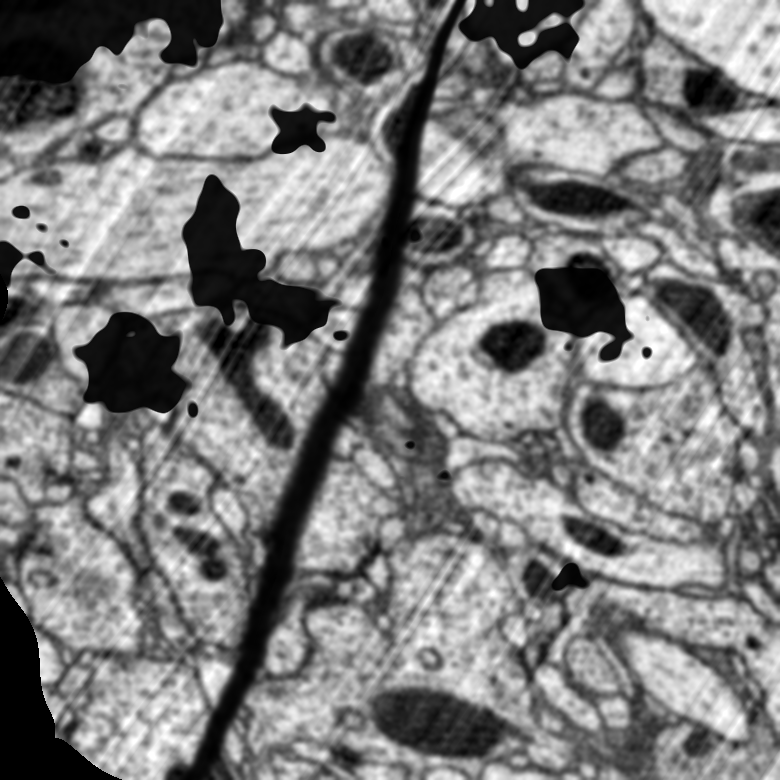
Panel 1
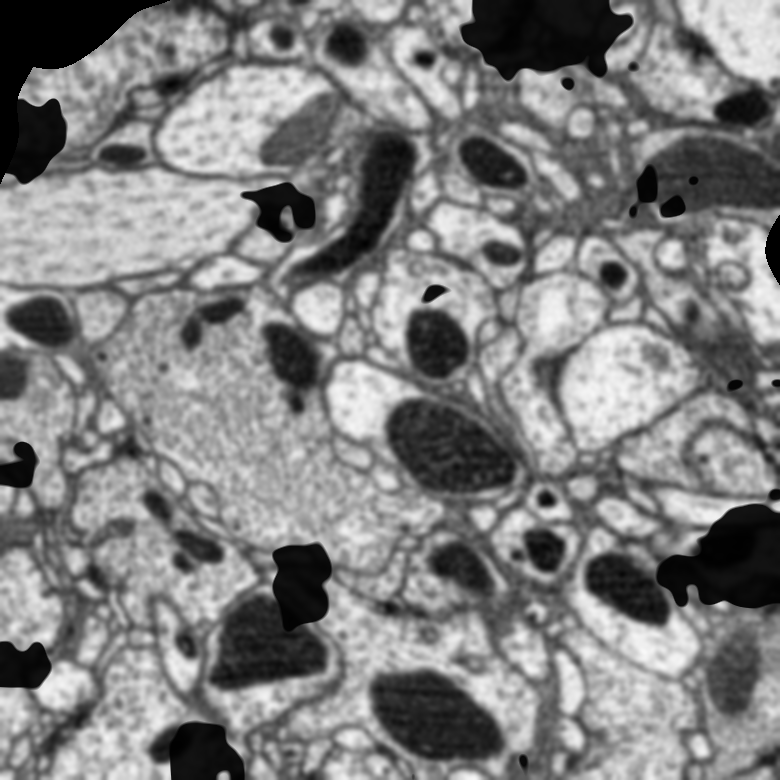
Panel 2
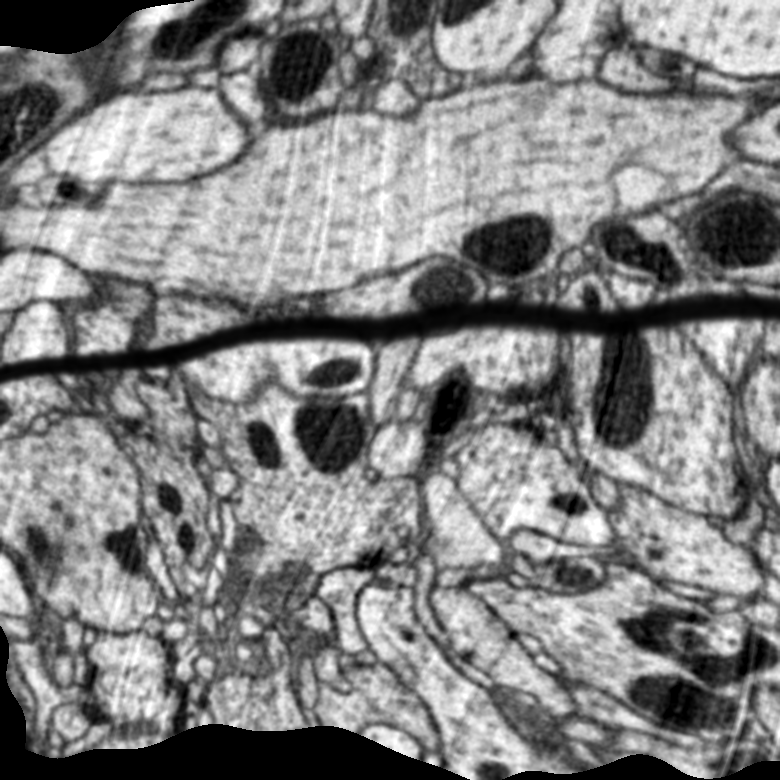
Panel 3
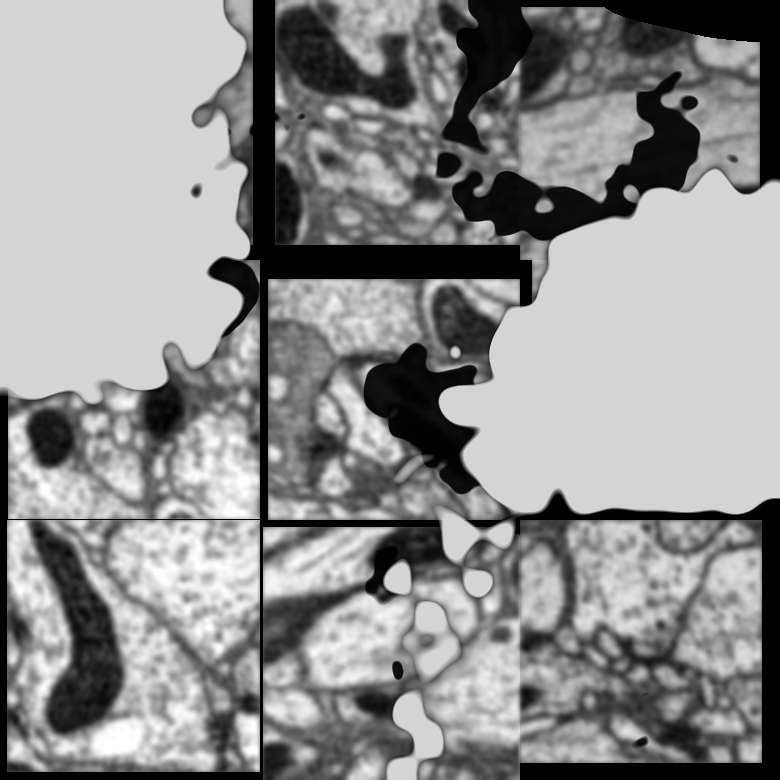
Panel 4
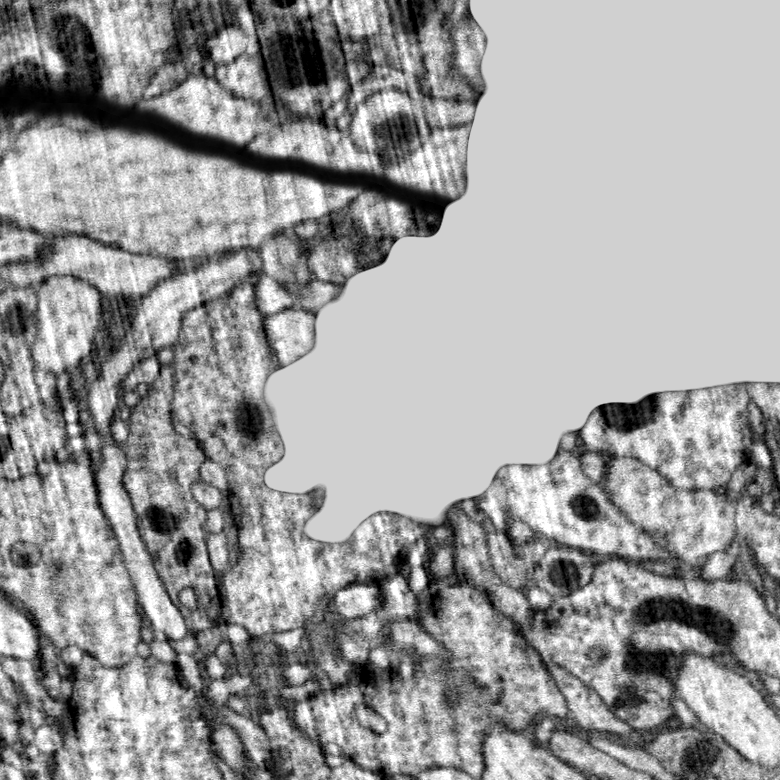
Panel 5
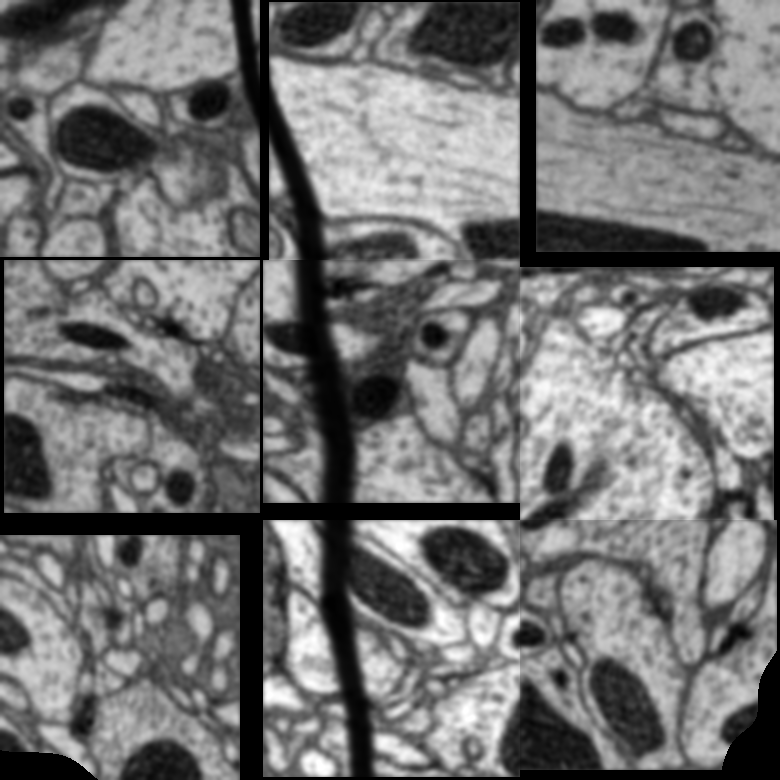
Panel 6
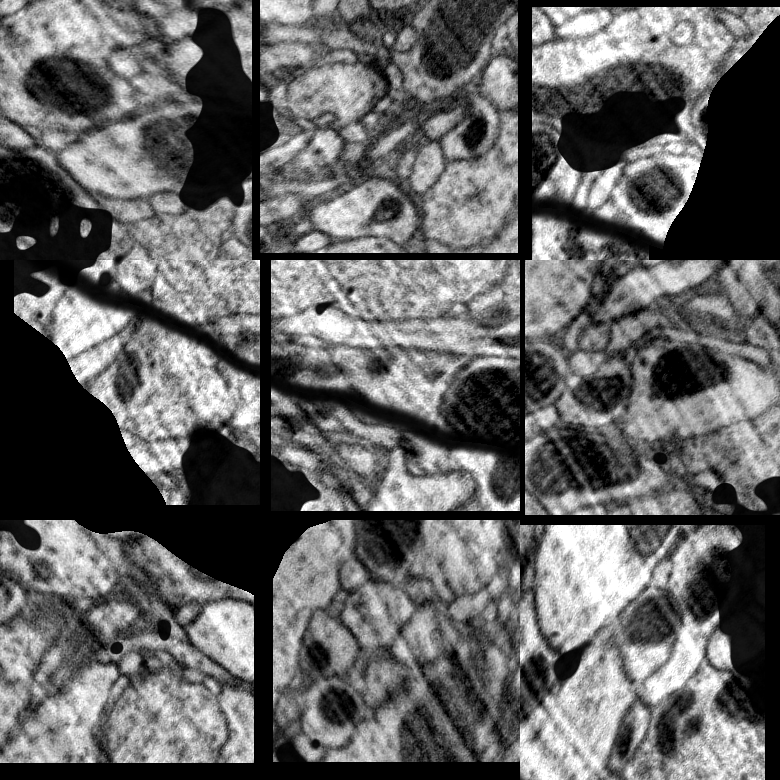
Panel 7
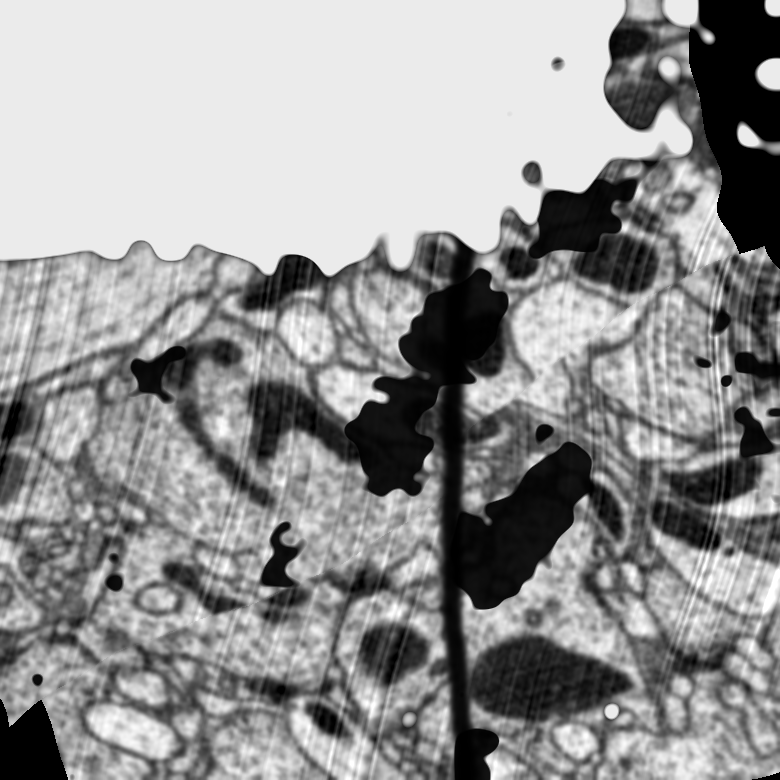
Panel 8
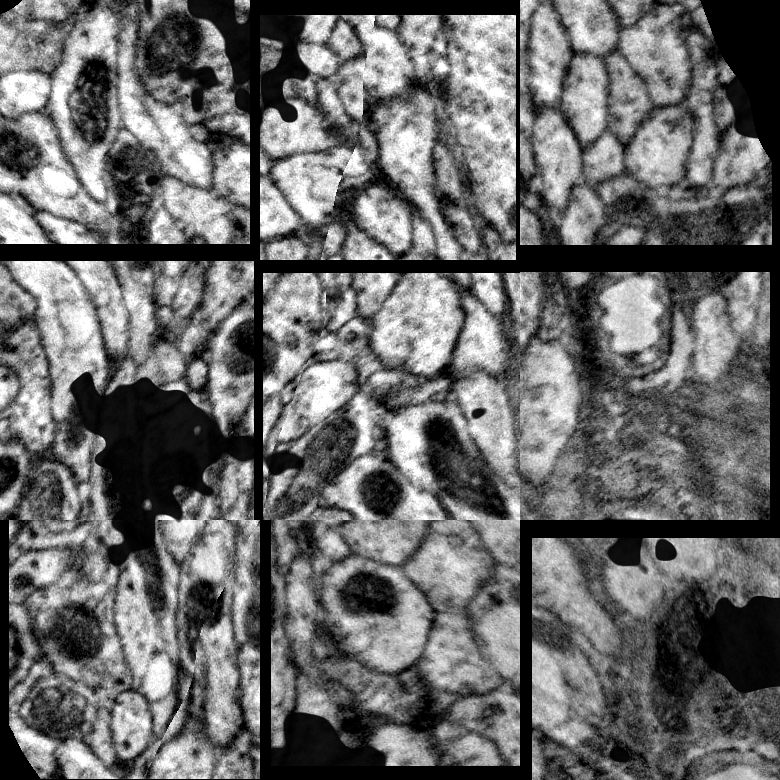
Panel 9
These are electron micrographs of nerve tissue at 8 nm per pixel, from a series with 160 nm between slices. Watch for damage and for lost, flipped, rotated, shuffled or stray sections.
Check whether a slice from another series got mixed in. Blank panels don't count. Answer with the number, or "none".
9

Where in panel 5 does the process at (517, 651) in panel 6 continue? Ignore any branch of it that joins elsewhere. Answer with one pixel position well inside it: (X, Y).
(562, 572)

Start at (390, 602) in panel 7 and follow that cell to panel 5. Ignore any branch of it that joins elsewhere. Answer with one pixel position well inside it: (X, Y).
(354, 9)

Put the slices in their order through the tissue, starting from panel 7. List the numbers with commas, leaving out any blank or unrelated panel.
7, 2, 8, 1, 5, 3, 4, 6

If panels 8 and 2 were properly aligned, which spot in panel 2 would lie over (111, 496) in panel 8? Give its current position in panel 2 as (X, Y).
(115, 409)

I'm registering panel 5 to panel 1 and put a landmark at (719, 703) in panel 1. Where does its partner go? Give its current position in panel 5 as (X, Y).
(731, 701)

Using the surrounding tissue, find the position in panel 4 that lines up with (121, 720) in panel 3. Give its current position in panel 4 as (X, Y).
(385, 216)

